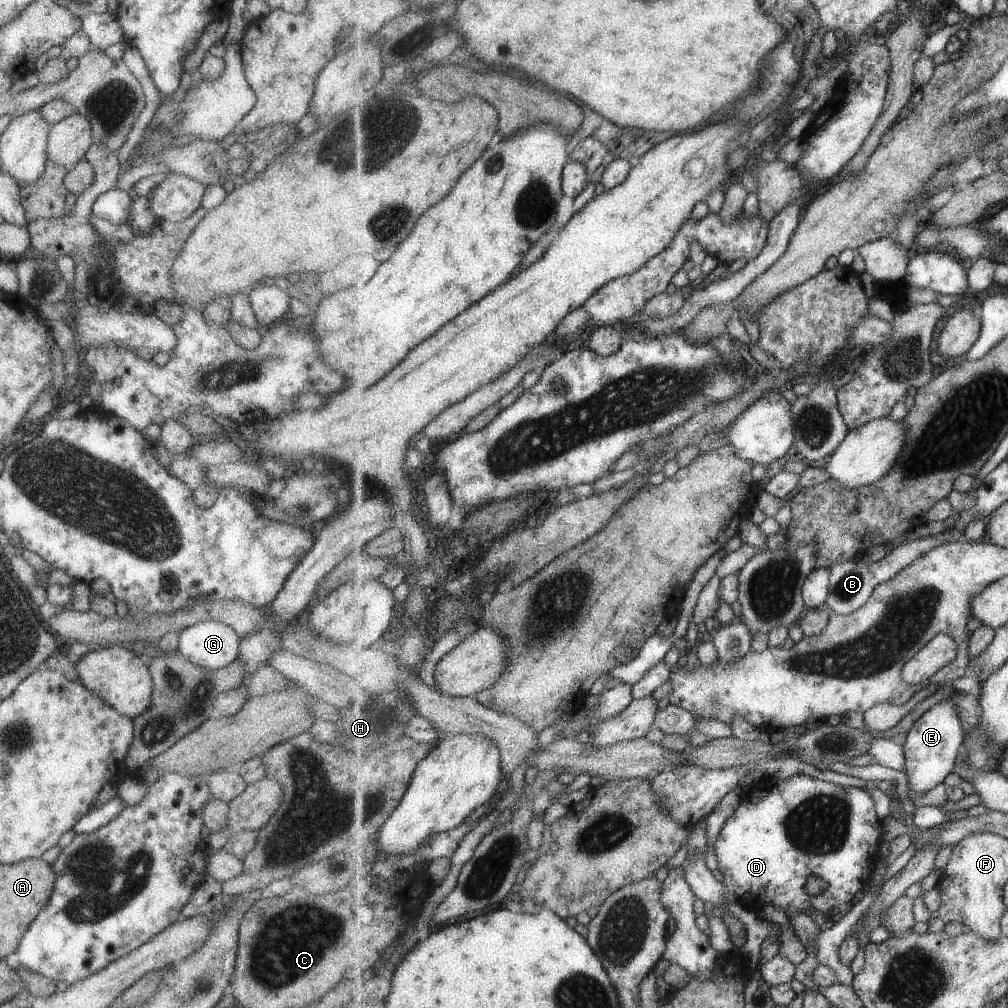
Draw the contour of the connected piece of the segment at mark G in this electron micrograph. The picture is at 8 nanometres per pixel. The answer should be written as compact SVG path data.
M202 621L179 632L176 652L193 665L219 669L238 658L240 637L225 624Z

